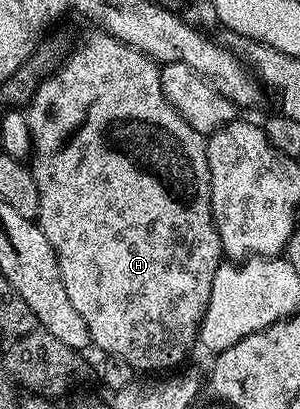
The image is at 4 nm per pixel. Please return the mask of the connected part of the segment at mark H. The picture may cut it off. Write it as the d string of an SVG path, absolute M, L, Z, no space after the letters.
M90 29L83 37L82 44L69 55L70 52L61 60L57 69L49 72L39 82L24 111L32 148L28 166L38 190L36 222L44 237L48 237L48 245L52 245L56 253L56 261L60 265L60 281L64 281L64 293L68 293L68 301L72 301L76 313L84 317L91 344L95 348L98 346L103 351L103 356L120 357L128 361L128 365L132 365L135 372L166 373L171 369L181 368L181 363L189 357L194 343L196 347L199 342L198 330L202 328L202 314L206 311L212 293L212 277L216 277L216 269L224 262L220 233L216 229L212 213L207 136L192 129L192 125L188 125L188 121L180 117L168 97L164 97L164 89L158 76L159 64L140 53L140 49L124 45L124 41L112 37L107 31Z

